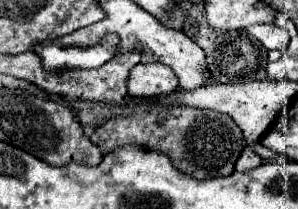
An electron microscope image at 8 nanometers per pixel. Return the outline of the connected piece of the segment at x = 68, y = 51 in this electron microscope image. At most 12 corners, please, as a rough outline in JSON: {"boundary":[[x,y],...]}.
{"boundary":[[105,34],[95,48],[39,48],[49,70],[97,68],[119,46],[117,34]]}

